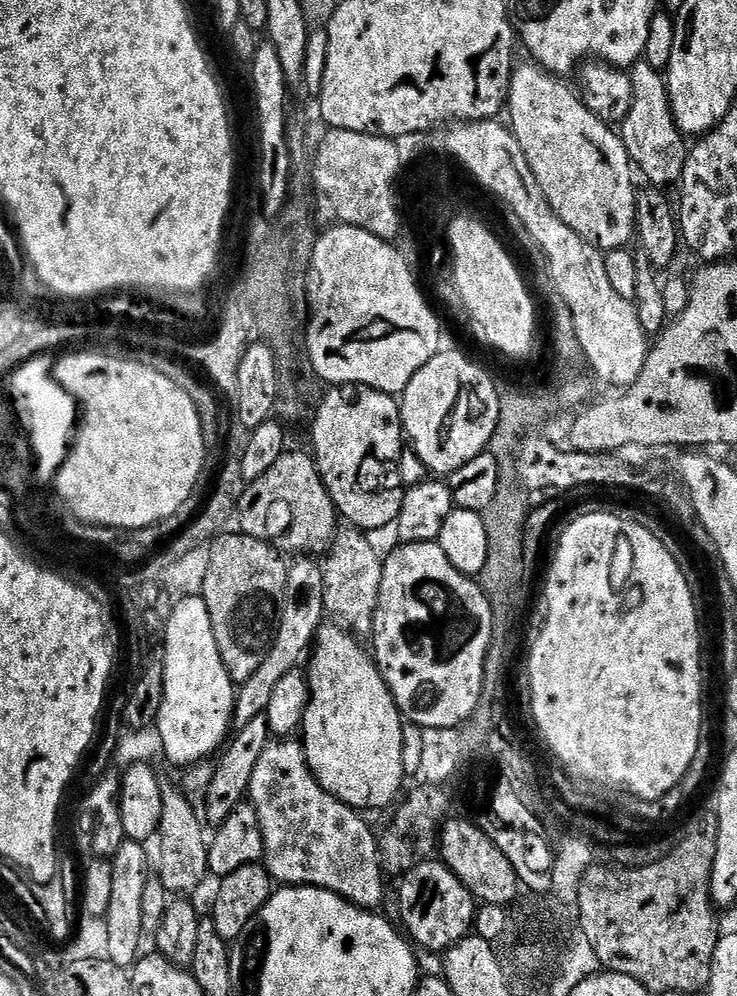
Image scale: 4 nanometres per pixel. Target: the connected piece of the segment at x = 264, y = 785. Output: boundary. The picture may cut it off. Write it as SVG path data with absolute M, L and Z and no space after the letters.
M276 738L265 746L250 777L247 799L256 813L264 839L262 864L277 885L325 888L327 892L338 894L352 904L376 906L384 892L380 879L386 876L380 867L377 833L368 829L367 822L360 817L363 815L357 809L343 804L316 781L299 739Z

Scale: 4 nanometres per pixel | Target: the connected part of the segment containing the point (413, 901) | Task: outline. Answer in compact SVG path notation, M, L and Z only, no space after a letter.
M433 858L414 866L414 870L406 873L399 884L400 916L404 919L402 928L417 945L420 943L432 952L444 954L473 931L478 901L439 859Z

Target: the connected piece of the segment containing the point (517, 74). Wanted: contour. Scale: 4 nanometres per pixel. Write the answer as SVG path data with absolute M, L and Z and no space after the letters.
M534 62L520 63L513 69L508 90L506 116L510 121L512 133L516 136L518 146L522 146L522 154L526 154L526 162L530 170L534 170L534 178L538 178L538 186L542 186L542 194L546 202L590 246L600 249L605 254L616 252L634 240L636 231L636 197L638 185L632 181L634 163L628 156L621 133L613 125L603 121L584 105L575 91L567 88L563 79L545 71Z

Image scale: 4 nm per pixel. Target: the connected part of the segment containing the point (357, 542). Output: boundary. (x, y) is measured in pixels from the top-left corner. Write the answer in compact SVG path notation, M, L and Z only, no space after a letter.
M341 527L333 540L322 562L324 582L324 609L333 623L345 631L351 632L360 638L368 637L373 633L373 622L378 614L377 604L380 597L382 570L384 569L381 557L377 556L373 546L368 542L369 537L361 530L351 527Z

